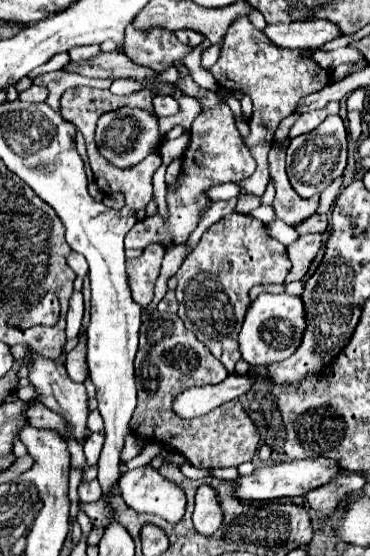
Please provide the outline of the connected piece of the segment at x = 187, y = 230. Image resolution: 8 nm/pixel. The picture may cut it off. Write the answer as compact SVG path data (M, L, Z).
M217 104L201 112L191 126L191 142L183 154L179 188L167 192L169 222L163 222L159 214L137 222L135 228L131 228L131 232L125 236L125 248L147 248L149 244L155 242L165 248L173 244L185 244L199 222L201 210L211 204L211 200L205 196L205 190L215 184L245 180L251 176L253 168L255 168L255 160L251 158L251 152L247 150L241 134L237 132L233 112L229 110L229 106Z

